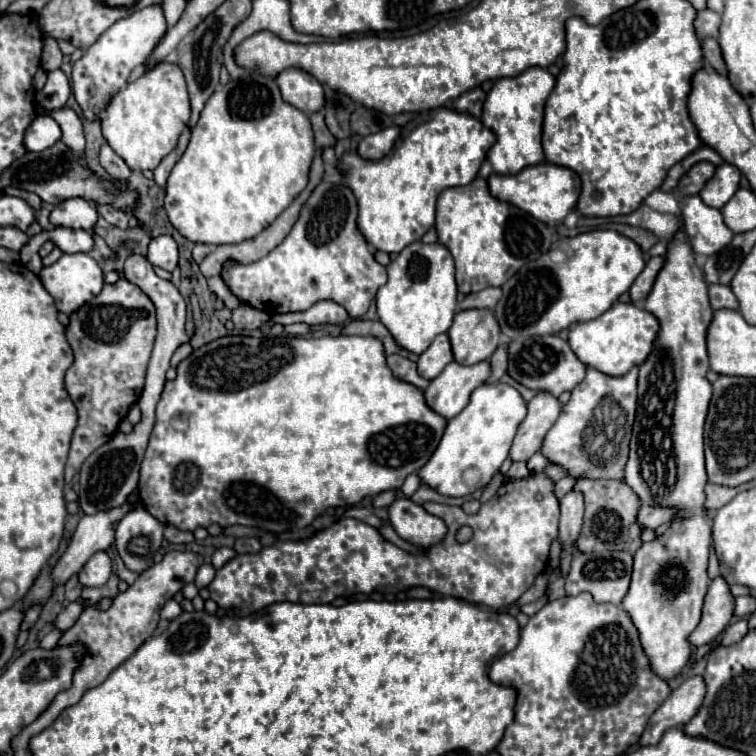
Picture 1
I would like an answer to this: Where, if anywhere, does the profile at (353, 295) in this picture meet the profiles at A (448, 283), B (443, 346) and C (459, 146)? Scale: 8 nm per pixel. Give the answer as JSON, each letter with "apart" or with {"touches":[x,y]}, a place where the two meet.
{"A":{"touches":[381,285]},"B":"apart","C":{"touches":[357,216]}}

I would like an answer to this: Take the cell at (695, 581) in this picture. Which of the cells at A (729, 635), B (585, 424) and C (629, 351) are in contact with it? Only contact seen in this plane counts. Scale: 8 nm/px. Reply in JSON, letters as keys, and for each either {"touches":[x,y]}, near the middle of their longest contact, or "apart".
{"A":"apart","B":{"touches":[633,421]},"C":{"touches":[655,333]}}

